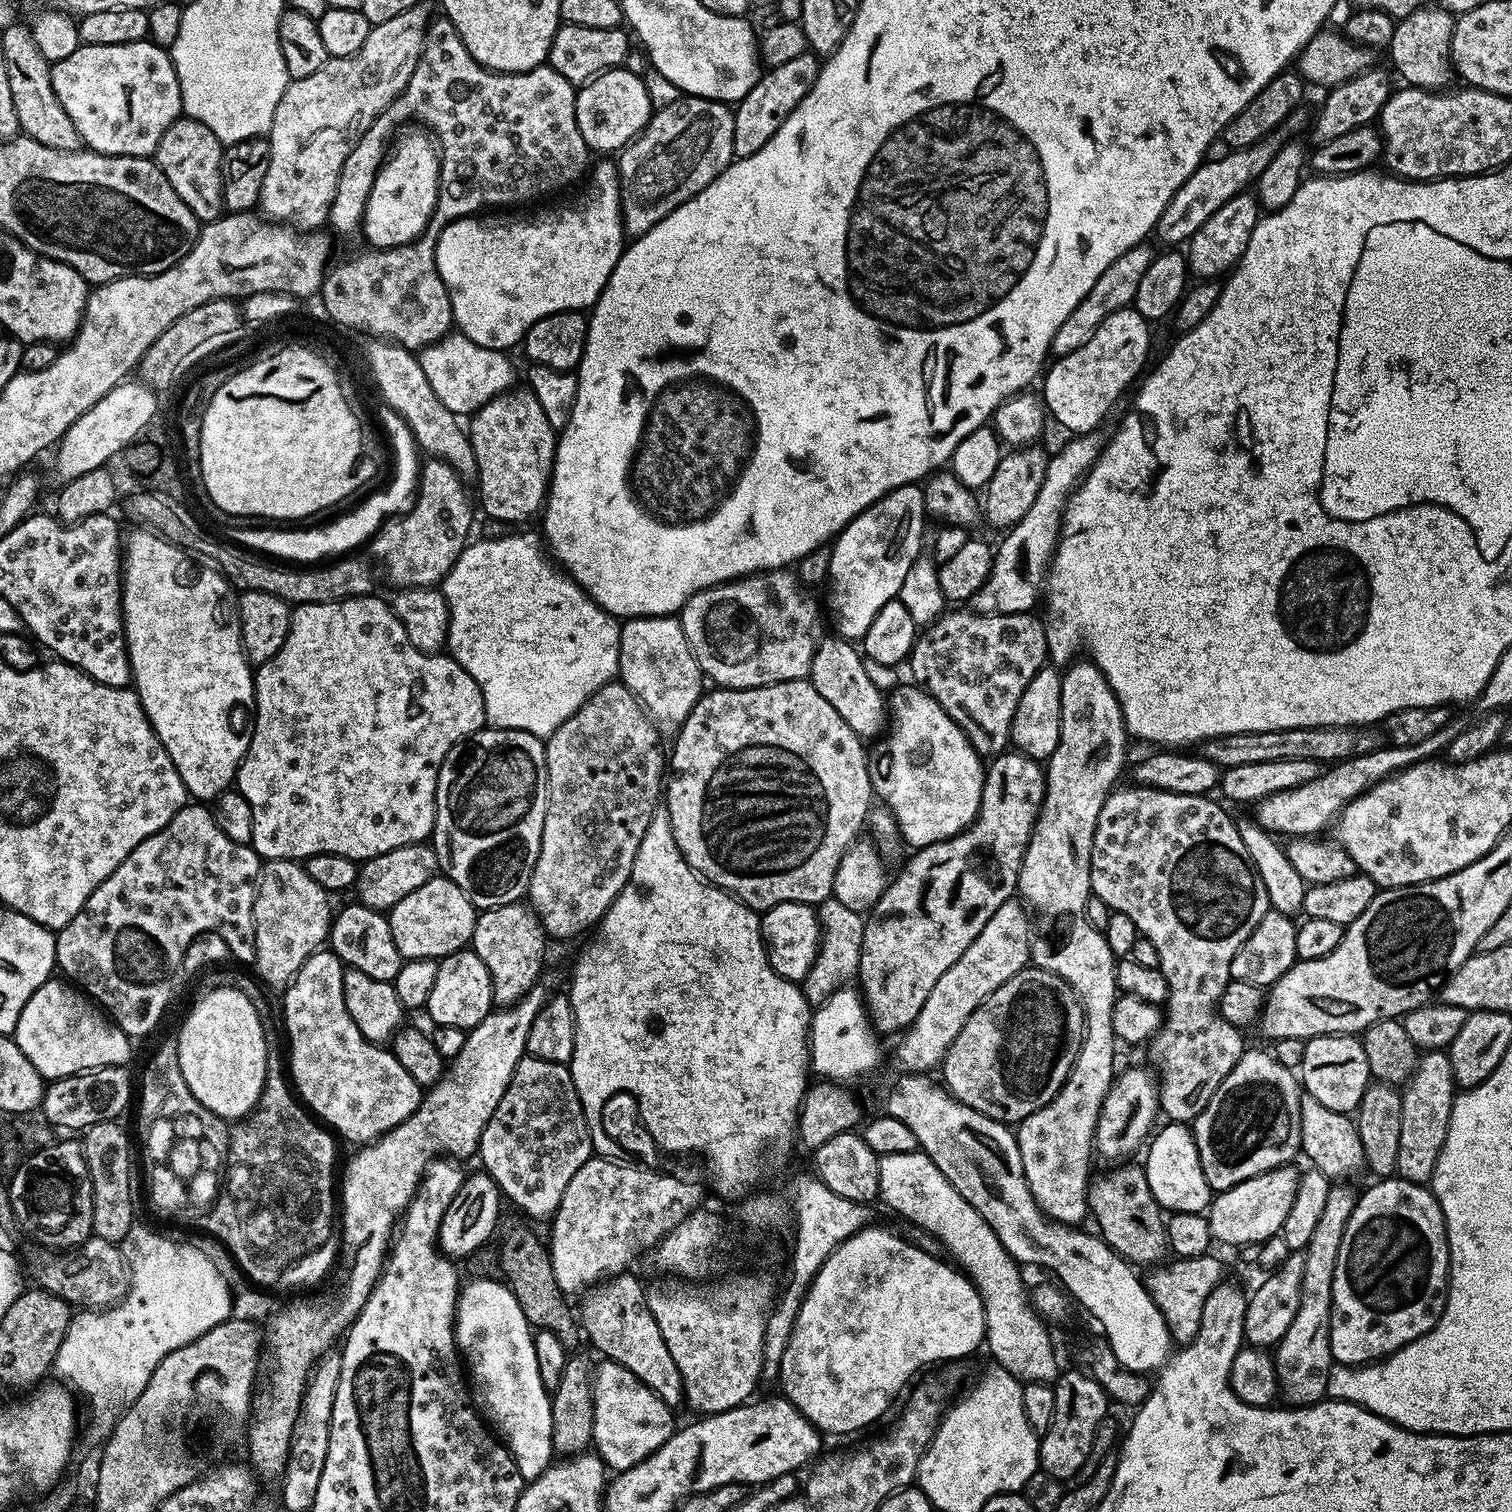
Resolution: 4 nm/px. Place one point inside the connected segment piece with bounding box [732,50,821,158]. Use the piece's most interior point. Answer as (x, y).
(772, 99)

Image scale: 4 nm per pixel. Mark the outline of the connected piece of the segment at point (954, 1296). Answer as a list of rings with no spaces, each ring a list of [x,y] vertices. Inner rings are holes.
[[[869,1226],[846,1238],[846,1242],[837,1246],[830,1254],[830,1258],[826,1258],[826,1262],[816,1271],[812,1285],[804,1293],[804,1300],[796,1315],[792,1333],[786,1342],[786,1354],[782,1354],[780,1359],[778,1385],[780,1384],[779,1391],[784,1399],[790,1401],[820,1433],[828,1435],[829,1432],[832,1436],[844,1436],[847,1432],[856,1432],[859,1428],[874,1423],[891,1406],[892,1399],[900,1391],[903,1393],[909,1387],[908,1379],[915,1372],[920,1372],[927,1364],[936,1364],[939,1360],[960,1360],[985,1343],[986,1318],[979,1290],[963,1271],[957,1270],[951,1263],[943,1264],[942,1261],[943,1259],[932,1256],[921,1245],[911,1244],[910,1241],[905,1240],[899,1231],[891,1232],[888,1228]]]

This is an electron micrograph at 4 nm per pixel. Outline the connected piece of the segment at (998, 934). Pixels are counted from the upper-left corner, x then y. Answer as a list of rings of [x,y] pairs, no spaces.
[[[1013,898],[998,906],[982,934],[966,946],[966,954],[938,978],[934,990],[926,998],[926,1006],[918,1018],[903,1033],[904,1041],[896,1048],[896,1064],[904,1074],[928,1074],[931,1068],[939,1069],[944,1063],[944,1056],[950,1050],[954,1038],[962,1034],[962,1026],[974,1010],[1002,982],[1014,978],[1030,964],[1030,912],[1019,899]]]

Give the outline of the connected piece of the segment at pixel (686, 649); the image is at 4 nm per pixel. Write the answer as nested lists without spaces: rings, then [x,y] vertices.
[[[675,615],[633,616],[621,623],[618,680],[640,699],[648,715],[661,725],[683,724],[690,710],[700,701],[702,673]]]

